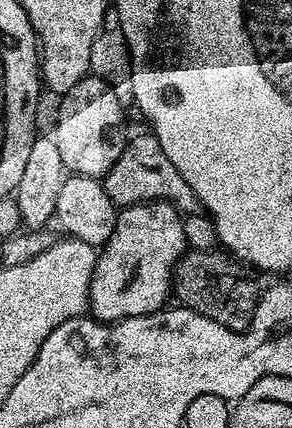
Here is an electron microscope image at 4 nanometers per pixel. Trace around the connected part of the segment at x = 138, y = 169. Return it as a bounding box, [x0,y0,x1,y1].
[101,134,200,213]

